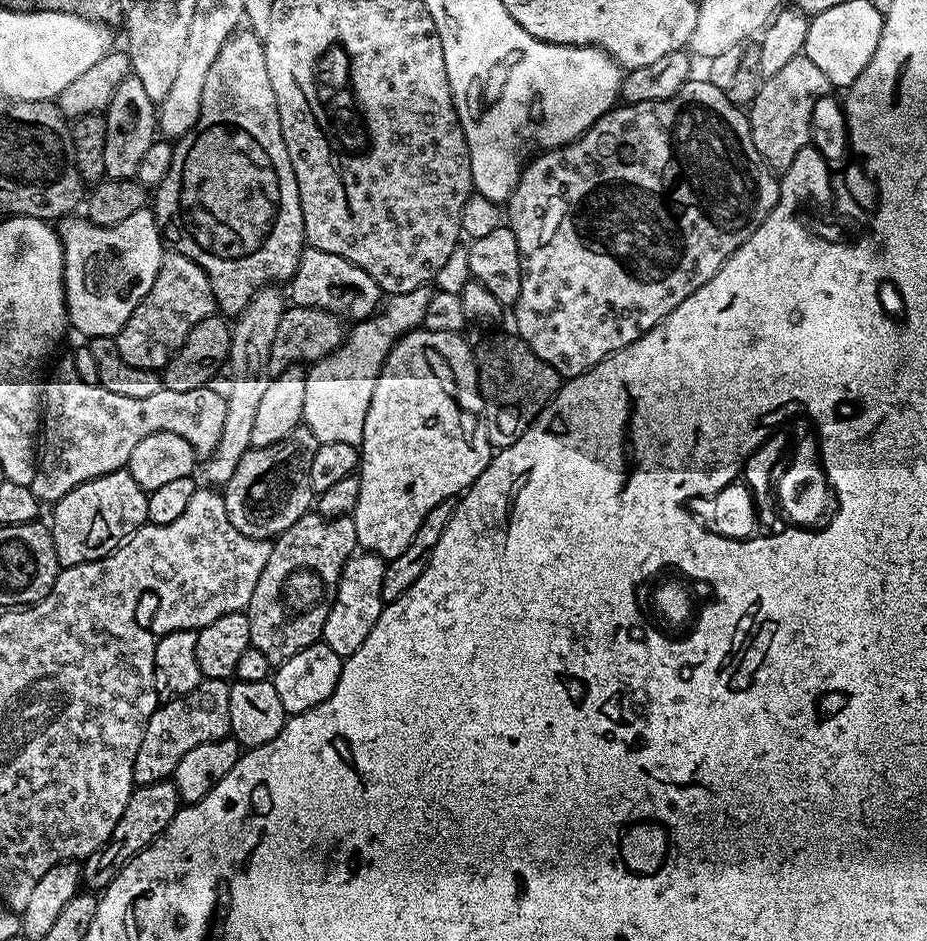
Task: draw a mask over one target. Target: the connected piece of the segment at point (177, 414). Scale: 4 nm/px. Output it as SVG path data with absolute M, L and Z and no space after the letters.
M68 354L64 356L56 364L56 373L52 376L49 384L45 383L42 388L42 423L40 443L37 451L37 463L34 474L34 480L31 483L30 490L42 504L55 504L65 497L70 490L85 484L95 476L105 476L106 473L121 471L130 458L130 450L134 450L134 446L138 446L138 442L142 442L142 438L150 438L150 434L155 432L165 432L166 434L178 434L178 438L186 438L186 442L190 442L190 446L196 451L197 457L207 458L211 456L214 446L218 446L218 438L222 438L222 426L226 423L226 396L223 391L215 392L215 387L205 386L198 390L170 390L161 386L158 394L149 394L146 398L122 398L122 394L110 394L110 390L99 387L94 384L82 382L82 378L78 378L76 373L75 355Z

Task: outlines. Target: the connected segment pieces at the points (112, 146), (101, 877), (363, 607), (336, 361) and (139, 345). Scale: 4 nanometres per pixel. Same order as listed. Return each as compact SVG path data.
M135 74L125 76L110 98L106 118L106 158L104 170L109 180L131 180L137 175L139 163L158 136L158 108L150 102L142 82Z
M168 780L133 787L130 802L126 802L126 810L122 810L122 818L118 818L118 826L112 828L110 838L99 850L84 857L82 861L83 887L88 890L107 888L132 857L138 855L143 848L152 847L152 843L170 826L170 822L176 817L176 811L181 806L182 801L176 785Z
M361 551L353 554L342 566L342 574L336 583L336 597L330 606L330 614L326 618L326 626L322 642L334 650L341 658L347 658L366 642L366 634L374 630L374 622L378 622L380 611L384 609L382 598L382 574L386 561L373 552Z
M427 287L415 288L397 296L389 295L379 314L359 321L353 327L356 329L345 335L344 343L335 352L315 361L307 369L306 396L302 401L303 423L321 444L346 442L358 446L362 442L362 426L366 426L366 410L370 410L370 394L374 394L374 382L388 352L404 333L423 325L426 302L430 302L431 297L432 292Z
M165 251L158 266L158 278L154 278L154 286L146 290L146 298L138 302L126 326L122 326L122 330L114 337L118 354L122 354L130 366L162 370L172 361L172 355L180 349L182 342L186 342L190 330L194 330L202 318L216 311L210 280L202 268L182 254Z

